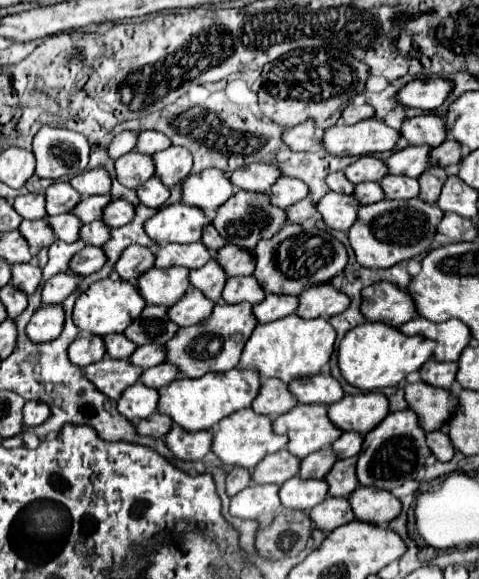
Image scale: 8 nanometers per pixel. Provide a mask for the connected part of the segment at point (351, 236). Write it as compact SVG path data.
M418 197L408 201L378 201L358 209L358 219L348 229L348 241L360 265L386 269L428 251L442 215L436 205L428 205Z

